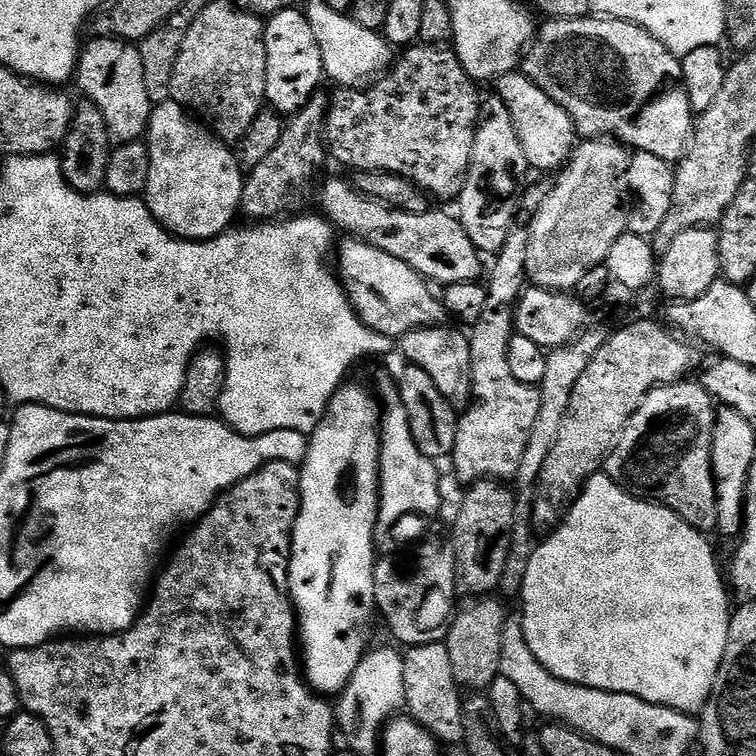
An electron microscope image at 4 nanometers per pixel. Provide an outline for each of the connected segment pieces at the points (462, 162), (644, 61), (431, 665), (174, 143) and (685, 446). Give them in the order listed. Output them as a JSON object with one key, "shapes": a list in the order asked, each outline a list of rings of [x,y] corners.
{"shapes":[[[[417,42],[403,49],[399,56],[371,86],[335,89],[324,118],[327,151],[331,159],[333,156],[338,163],[353,167],[356,172],[393,172],[416,184],[429,197],[455,201],[468,177],[470,154],[474,150],[481,101],[476,96],[477,81],[470,79],[455,51],[448,46]]],[[[596,14],[579,16],[573,20],[548,18],[543,22],[545,24],[541,23],[539,25],[538,31],[526,55],[523,57],[522,70],[535,84],[542,86],[542,90],[546,90],[546,94],[550,94],[550,98],[554,98],[554,102],[558,102],[562,106],[562,110],[566,110],[566,114],[570,114],[570,118],[576,123],[577,133],[581,137],[615,137],[615,139],[619,140],[621,144],[629,149],[636,152],[645,152],[646,154],[654,154],[670,165],[675,165],[684,157],[684,152],[688,149],[688,139],[692,137],[694,113],[684,89],[684,75],[680,69],[680,60],[674,54],[670,54],[670,50],[666,50],[666,46],[662,46],[662,42],[658,42],[658,38],[654,38],[654,34],[650,34],[645,28],[637,24],[631,24],[625,20],[601,18]]],[[[447,643],[414,644],[403,653],[406,678],[406,712],[422,725],[441,745],[463,745],[464,700],[462,689],[454,678],[454,666],[450,666],[450,650]]],[[[168,99],[155,105],[148,123],[146,143],[150,150],[150,182],[142,197],[150,214],[173,236],[181,240],[212,240],[227,232],[240,212],[245,173],[236,161],[236,153],[223,140],[213,136],[205,125],[193,118],[181,104]]],[[[698,382],[661,384],[646,394],[630,418],[603,471],[639,500],[661,504],[705,534],[716,532],[718,498],[712,477],[712,439],[717,405]]]]}

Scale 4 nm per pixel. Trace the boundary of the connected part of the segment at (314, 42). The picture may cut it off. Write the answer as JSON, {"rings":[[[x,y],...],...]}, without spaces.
{"rings":[[[299,7],[284,8],[267,17],[264,26],[266,42],[266,94],[265,101],[271,111],[281,114],[300,112],[317,95],[320,80],[325,79],[322,66],[322,50],[318,50],[318,38],[310,30],[310,22]]]}

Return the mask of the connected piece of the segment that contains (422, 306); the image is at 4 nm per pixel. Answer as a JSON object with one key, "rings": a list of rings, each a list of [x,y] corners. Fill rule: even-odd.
{"rings":[[[344,238],[335,249],[334,264],[353,310],[378,335],[399,338],[415,328],[438,328],[449,323],[444,301],[431,299],[424,277],[394,258],[394,254],[386,254],[386,250],[378,250],[378,246],[370,246],[365,240]]]}

